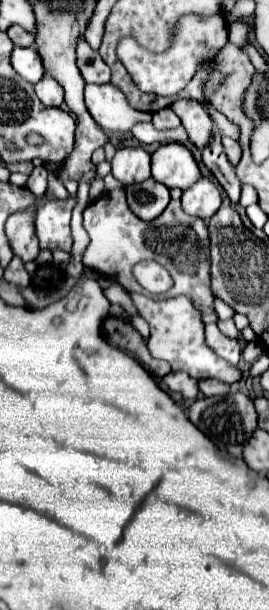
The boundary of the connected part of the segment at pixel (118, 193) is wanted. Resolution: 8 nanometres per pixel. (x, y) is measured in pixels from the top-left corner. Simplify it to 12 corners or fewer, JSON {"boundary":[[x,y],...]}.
{"boundary":[[123,188],[83,212],[85,266],[141,292],[131,268],[169,270],[217,322],[207,224],[171,200],[145,224]]}

